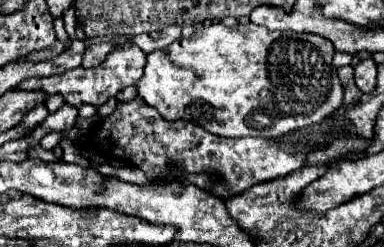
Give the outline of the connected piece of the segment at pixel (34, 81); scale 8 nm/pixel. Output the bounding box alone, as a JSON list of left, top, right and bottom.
[16,43,146,107]

